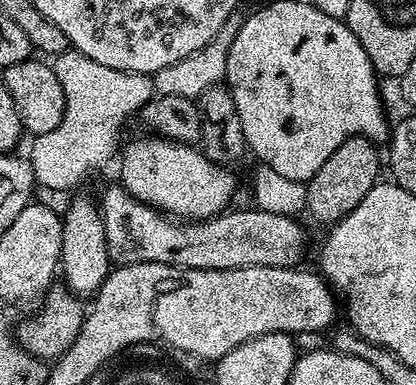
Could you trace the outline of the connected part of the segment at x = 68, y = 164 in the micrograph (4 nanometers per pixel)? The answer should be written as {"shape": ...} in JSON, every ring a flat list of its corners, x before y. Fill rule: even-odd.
{"shape":[[70,48,55,57,53,68,62,82,67,106,58,130,33,137,28,161,37,185,50,190,68,190,78,185,92,170,102,167,119,151,118,134,130,115,155,97,154,79,147,73,114,70,86,58]]}

